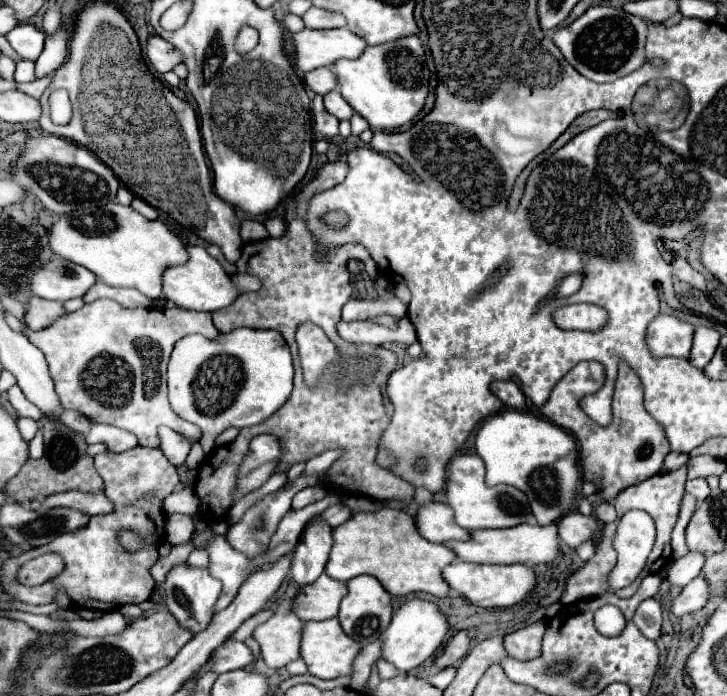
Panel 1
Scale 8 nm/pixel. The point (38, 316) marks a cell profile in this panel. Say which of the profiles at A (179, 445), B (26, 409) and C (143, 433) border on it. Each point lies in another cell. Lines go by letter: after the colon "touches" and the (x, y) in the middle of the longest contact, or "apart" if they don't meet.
A: apart
B: apart
C: touches (50, 324)

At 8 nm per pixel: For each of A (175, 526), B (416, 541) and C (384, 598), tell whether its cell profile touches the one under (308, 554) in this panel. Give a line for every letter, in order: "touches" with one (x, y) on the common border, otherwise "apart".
A: apart
B: touches (330, 550)
C: apart

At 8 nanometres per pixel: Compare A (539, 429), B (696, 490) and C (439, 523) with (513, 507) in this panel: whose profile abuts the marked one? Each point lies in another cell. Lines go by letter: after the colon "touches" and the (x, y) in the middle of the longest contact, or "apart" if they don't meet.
A: touches (505, 484)
B: apart
C: touches (455, 519)

